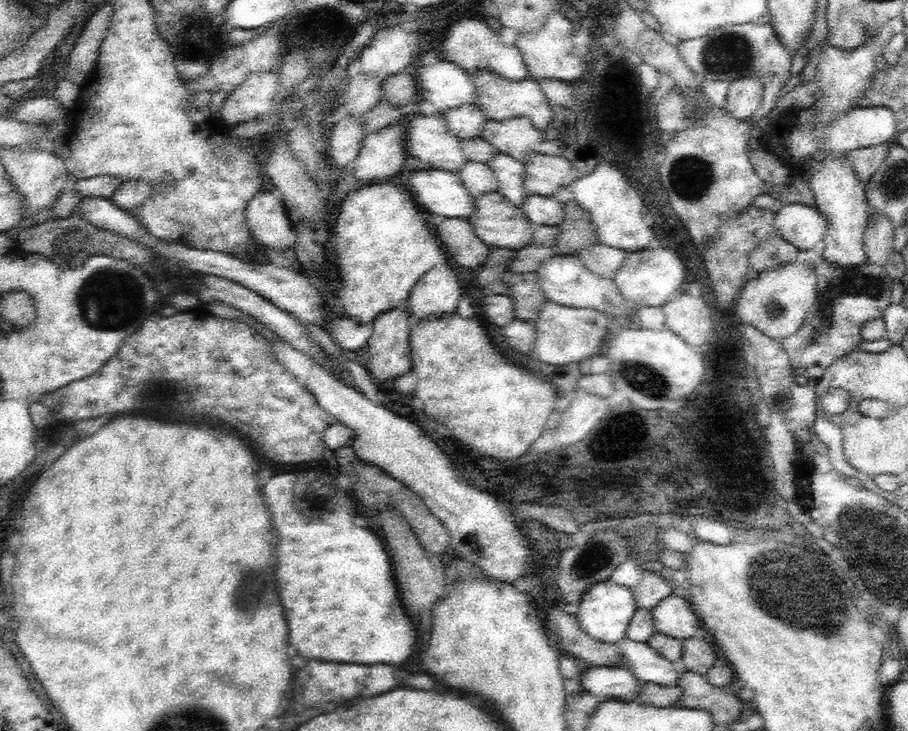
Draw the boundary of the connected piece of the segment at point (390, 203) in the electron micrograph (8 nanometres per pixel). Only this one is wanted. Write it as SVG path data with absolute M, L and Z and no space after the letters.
M402 180L398 184L364 184L342 202L332 236L336 236L338 244L338 280L342 282L336 298L348 318L358 318L358 322L368 324L388 310L406 308L420 278L434 266L448 262L448 254L434 234L432 224L424 220L424 214L428 212L414 202L410 188Z

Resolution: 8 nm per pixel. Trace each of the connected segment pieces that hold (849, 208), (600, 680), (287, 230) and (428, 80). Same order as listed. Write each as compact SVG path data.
M828 154L824 160L816 160L820 164L818 172L812 174L810 188L816 200L816 210L828 224L828 232L824 236L826 250L824 262L850 270L860 264L868 264L868 256L864 254L864 232L868 228L870 206L866 200L866 186L860 182L852 170L852 166L844 160L844 154Z
M598 666L582 674L582 688L586 694L604 698L604 700L634 700L644 684L628 668L618 666Z
M278 190L260 192L246 210L246 224L254 244L288 250L296 244L298 232L288 218L284 196Z
M436 62L430 66L416 64L418 74L418 108L416 114L444 114L458 106L476 104L476 82L470 72L456 66L454 62Z

